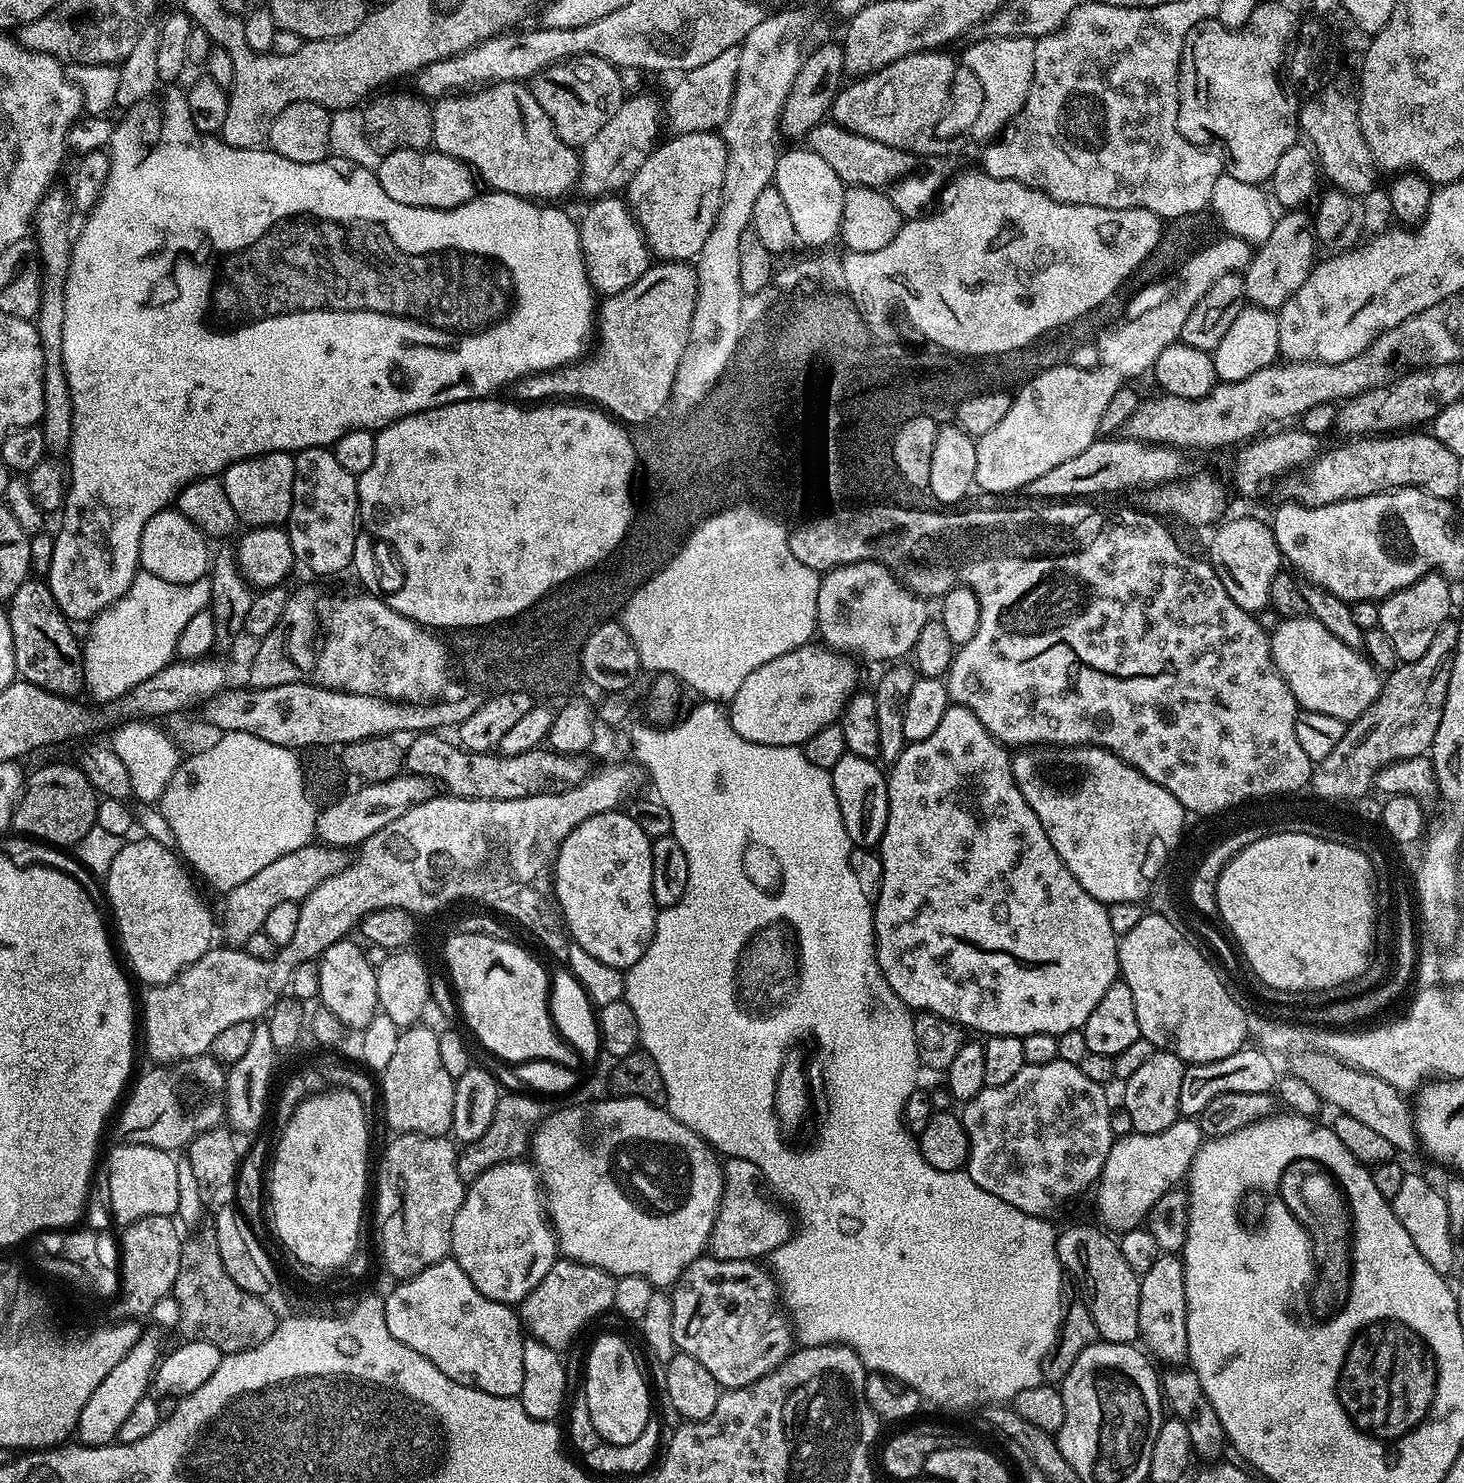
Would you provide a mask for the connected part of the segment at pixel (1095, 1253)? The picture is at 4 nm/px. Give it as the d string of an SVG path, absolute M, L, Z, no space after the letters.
M1076 1224L1073 1228L1061 1231L1056 1238L1056 1257L1060 1259L1061 1269L1068 1272L1073 1281L1082 1289L1085 1304L1088 1305L1090 1314L1097 1318L1096 1335L1101 1341L1110 1344L1130 1344L1141 1335L1142 1325L1140 1323L1140 1313L1142 1305L1140 1303L1141 1277L1136 1275L1134 1270L1130 1270L1130 1265L1126 1258L1122 1258L1122 1250L1119 1243L1103 1227L1091 1228L1088 1224Z

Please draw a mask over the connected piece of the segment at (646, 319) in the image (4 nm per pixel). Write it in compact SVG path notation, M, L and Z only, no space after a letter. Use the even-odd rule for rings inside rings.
M656 262L653 263L626 290L622 290L616 296L607 297L598 308L598 340L600 336L600 349L596 352L593 360L575 363L573 366L565 366L555 372L543 372L524 377L515 385L514 391L521 396L519 399L524 402L544 402L549 398L579 398L584 402L591 402L601 409L607 410L617 421L628 424L644 424L647 420L652 420L655 416L659 417L662 413L662 404L669 400L672 395L672 383L674 382L675 372L682 368L684 351L686 350L687 338L690 335L691 319L694 317L695 302L699 298L699 280L696 277L695 267L688 262Z

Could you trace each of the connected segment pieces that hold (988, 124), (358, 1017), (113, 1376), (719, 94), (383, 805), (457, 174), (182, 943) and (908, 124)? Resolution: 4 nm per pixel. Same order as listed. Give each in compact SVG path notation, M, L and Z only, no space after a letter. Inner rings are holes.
M1015 36L1014 38L980 38L964 52L962 64L969 67L981 79L985 88L985 106L975 124L975 131L980 131L987 138L995 138L1004 131L1010 121L1016 117L1018 110L1024 108L1028 91L1034 78L1034 46L1036 40L1031 36Z
M345 938L334 942L318 957L320 990L318 1000L323 1007L333 1011L341 1019L348 1030L363 1030L378 1013L378 982L376 981L376 968L369 962L365 949L359 948L352 938Z
M141 1331L140 1337L130 1346L126 1358L98 1382L94 1394L86 1398L86 1406L82 1406L82 1414L76 1423L75 1435L80 1436L79 1443L89 1448L97 1448L103 1444L110 1444L116 1440L118 1430L122 1430L122 1422L134 1410L134 1405L142 1402L144 1396L149 1395L153 1373L162 1359L160 1352L160 1336L156 1332Z
M731 48L718 54L711 62L695 67L683 73L671 90L664 106L666 122L672 126L672 132L682 133L709 132L719 129L729 114L736 90L738 65L741 61L739 48Z
M401 774L381 784L365 783L357 792L349 791L332 801L317 815L315 835L329 846L359 846L370 834L382 830L382 826L390 826L394 818L402 818L406 810L431 800L434 795L431 787L433 785L425 777L411 774Z
M394 150L383 153L374 171L382 190L386 190L386 194L390 194L394 202L402 202L415 208L429 208L431 204L458 206L456 200L465 204L467 200L464 196L470 200L478 192L474 173L467 164L461 164L454 157L435 150ZM436 188L440 188L440 200L436 200Z
M147 838L139 839L124 842L111 863L106 875L106 903L112 907L116 932L120 935L121 946L124 947L124 956L132 963L137 978L145 980L145 985L148 986L169 984L183 968L189 968L194 962L198 962L198 958L202 958L202 954L206 954L213 947L212 912L196 894L192 880L183 868L185 865L181 857L173 849L158 842Z
M946 50L909 52L886 67L857 77L841 87L830 113L833 123L883 145L925 158L949 158L975 150L967 133L938 137L935 128L950 106L950 92L958 65Z

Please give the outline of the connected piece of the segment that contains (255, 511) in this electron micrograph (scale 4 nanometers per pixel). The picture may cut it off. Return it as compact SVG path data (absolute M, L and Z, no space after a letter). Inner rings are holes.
M264 452L260 456L246 456L236 464L229 464L222 473L226 498L230 498L230 506L234 506L234 514L241 525L248 528L265 528L271 524L280 526L287 521L292 505L294 490L295 455L290 452Z

